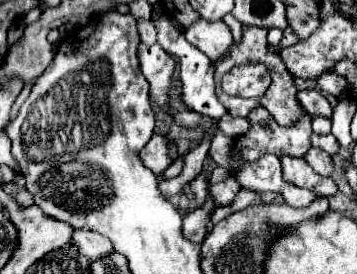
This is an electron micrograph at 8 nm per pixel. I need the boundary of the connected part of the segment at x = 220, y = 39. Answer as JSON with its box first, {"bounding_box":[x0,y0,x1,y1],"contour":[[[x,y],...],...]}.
{"bounding_box":[184,18,232,62],"contour":[[[204,18],[196,20],[184,30],[184,36],[190,44],[194,44],[200,52],[204,52],[212,62],[222,58],[228,48],[232,46],[232,32],[224,24],[224,20],[218,22],[206,22]]]}

